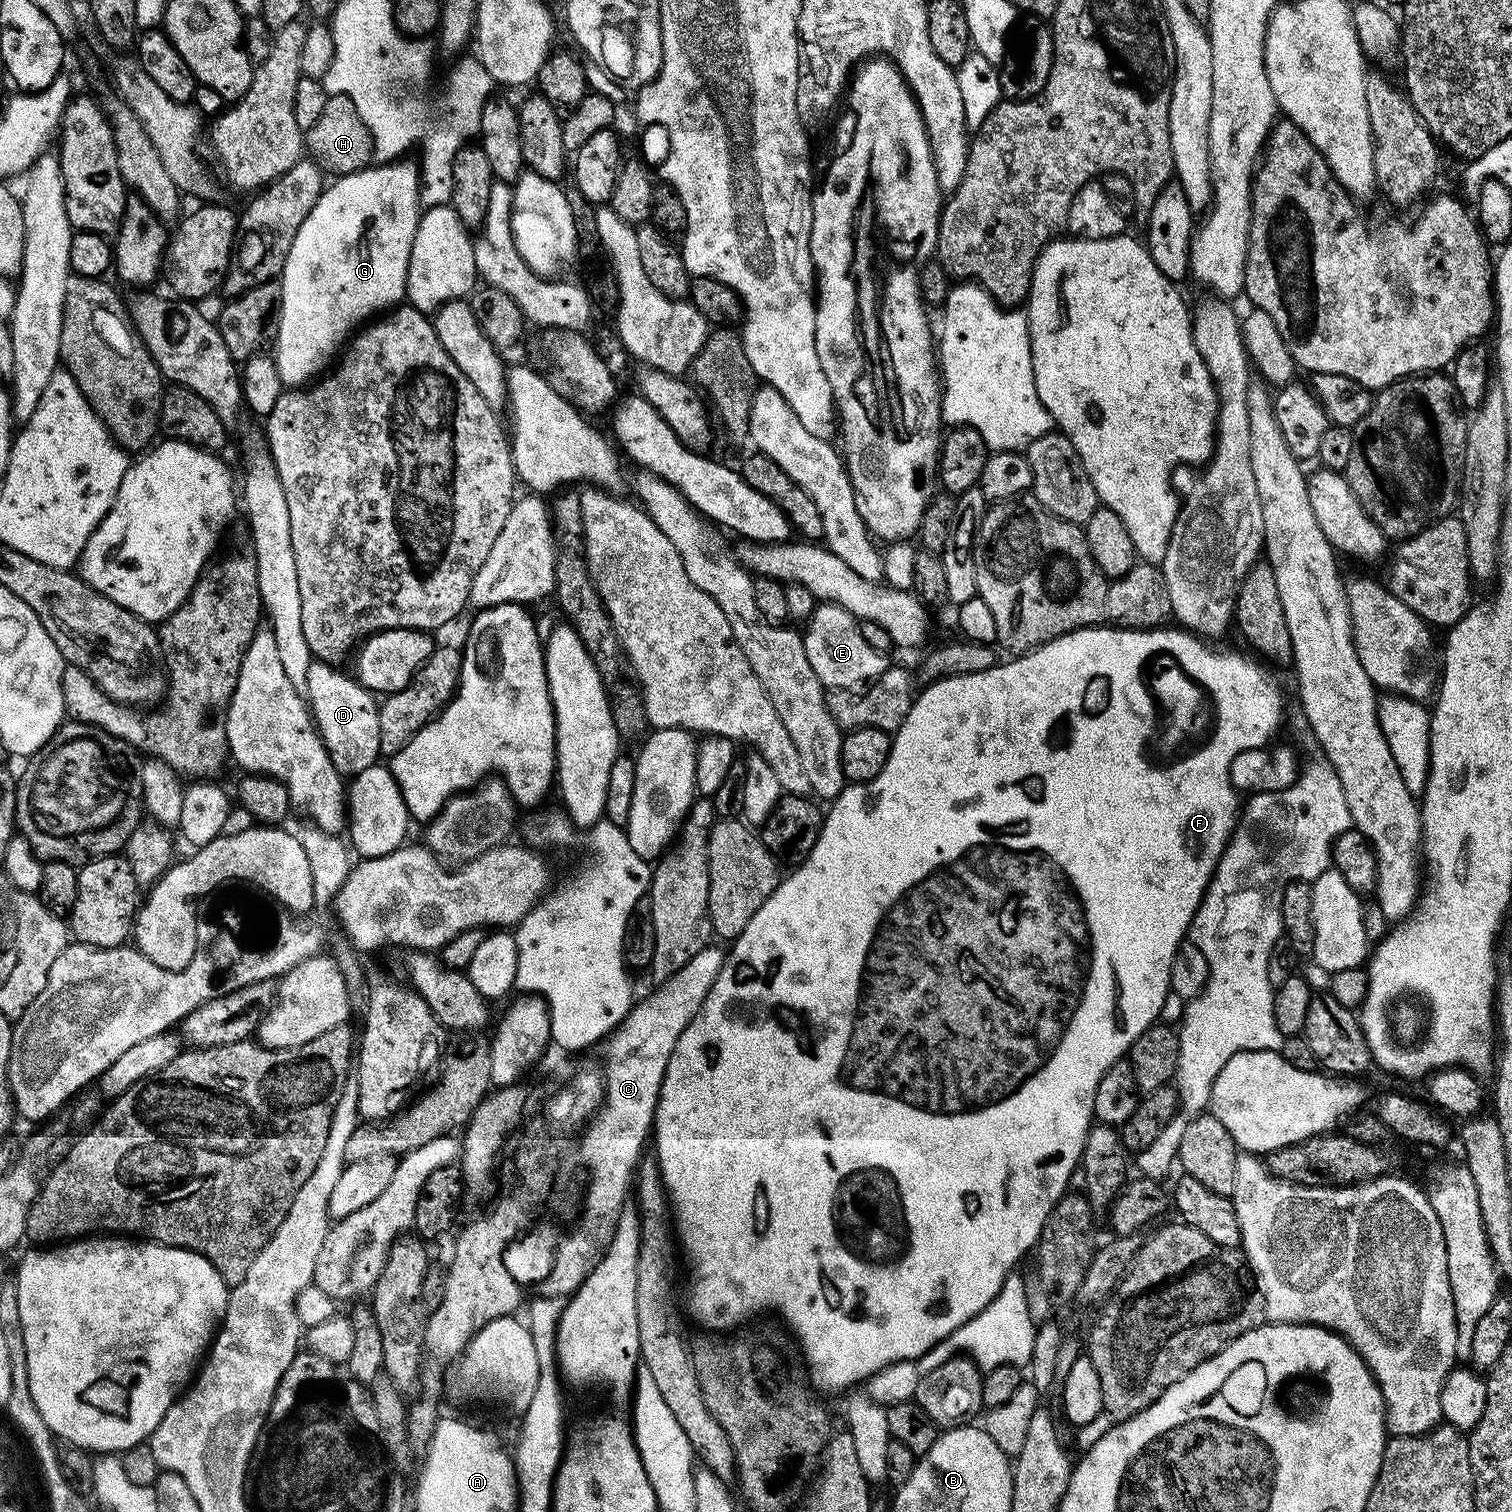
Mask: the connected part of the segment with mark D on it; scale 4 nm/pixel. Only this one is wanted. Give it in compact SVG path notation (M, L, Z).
M313 662L306 670L306 704L310 709L316 731L324 741L336 769L345 778L354 777L381 759L378 742L378 700L373 693L330 664Z

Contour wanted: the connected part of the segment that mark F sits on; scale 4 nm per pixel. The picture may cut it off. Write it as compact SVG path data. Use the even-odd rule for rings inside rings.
M1093 626L1093 627L1090 627L1090 628L1079 628L1079 629L1078 629L1078 630L1077 630L1077 631L1076 631L1076 632L1071 632L1071 633L1070 633L1070 634L1066 634L1066 635L1065 635L1065 636L1059 636L1059 638L1057 638L1057 639L1056 639L1056 640L1052 640L1052 641L1051 641L1051 642L1049 642L1049 643L1048 643L1048 644L1043 644L1043 646L1042 646L1042 647L1040 647L1040 648L1035 648L1035 650L1033 650L1033 652L1026 652L1026 653L1023 653L1023 654L1020 654L1020 655L1017 655L1017 656L1016 656L1016 657L1015 657L1015 658L1012 658L1012 659L1009 659L1009 660L1012 660L1012 661L1010 661L1010 662L1009 662L1009 664L1004 664L1004 662L998 662L998 663L997 663L997 664L995 664L995 666L993 666L993 668L991 668L991 669L990 669L990 670L982 670L982 671L981 671L981 672L979 672L979 673L978 673L978 674L962 674L962 675L961 675L961 676L947 676L947 678L945 678L945 679L944 679L944 680L933 680L933 681L931 681L931 683L929 683L929 684L928 684L928 685L927 685L927 687L925 687L925 688L928 688L928 689L926 689L926 690L925 690L925 692L924 692L924 693L922 693L922 694L921 694L921 696L920 696L920 693L919 693L919 695L917 695L917 696L916 696L916 697L915 697L915 699L913 699L913 701L912 701L912 703L911 703L911 704L909 704L909 705L908 705L908 712L907 712L907 714L905 714L905 716L904 716L904 720L903 720L903 721L902 721L902 723L901 723L901 724L900 724L900 726L899 726L899 728L897 728L897 729L896 729L896 731L895 731L895 733L894 733L894 735L893 735L893 736L892 736L892 749L891 749L891 750L890 750L890 758L889 758L889 759L888 759L888 761L887 761L887 762L886 762L886 766L882 766L882 770L881 770L881 771L880 771L880 773L879 773L879 774L877 774L877 776L876 776L876 777L874 777L874 778L873 778L873 780L871 780L871 781L870 781L870 783L866 783L866 784L848 784L848 785L847 785L847 786L845 786L845 788L844 788L844 789L842 789L842 790L841 790L841 791L840 791L840 795L839 795L839 796L837 796L837 797L836 797L836 799L835 799L835 800L833 800L833 801L831 801L831 804L830 804L830 807L829 807L829 808L832 808L832 809L830 809L830 810L829 810L829 812L828 812L828 809L827 809L827 812L826 812L826 815L825 815L825 816L824 816L824 824L823 824L823 826L821 826L821 827L820 827L820 837L819 837L819 838L818 838L818 842L817 842L817 843L816 843L816 845L815 845L815 846L814 846L814 850L810 850L810 854L809 854L809 855L808 855L808 856L805 856L805 857L804 857L804 862L803 862L803 864L798 864L798 865L795 865L795 867L793 867L793 868L792 868L792 869L791 869L791 871L789 871L789 872L792 872L792 873L790 873L790 874L789 874L789 876L788 876L788 877L786 877L786 878L785 878L785 880L784 880L784 877L783 877L783 879L781 879L781 880L780 880L780 881L779 881L779 883L777 883L777 886L776 886L776 888L775 888L775 889L774 889L774 891L773 891L773 892L772 892L772 893L771 893L771 894L770 894L770 898L766 898L766 902L765 902L765 903L764 903L764 905L763 905L763 906L761 906L761 908L760 908L760 909L758 909L758 911L757 911L757 912L756 912L756 913L755 913L755 914L754 914L754 918L750 918L750 922L749 922L749 923L748 923L748 925L747 925L747 926L746 926L746 930L742 930L742 934L741 934L741 935L740 935L740 936L737 936L737 937L736 937L736 939L735 939L735 940L733 940L733 941L731 941L731 944L730 944L730 951L729 951L729 952L728 952L728 953L727 953L727 955L725 955L725 958L724 958L724 965L723 965L723 966L722 966L722 970L721 970L721 971L720 971L720 973L719 973L719 974L718 974L718 978L714 978L714 986L710 986L710 994L706 994L706 1002L702 1002L702 1006L701 1006L701 1007L700 1007L700 1009L699 1009L699 1010L698 1010L698 1014L694 1014L694 1018L693 1018L693 1019L692 1019L692 1021L691 1021L691 1022L690 1022L690 1026L686 1026L686 1030L682 1030L682 1031L681 1031L681 1032L680 1032L680 1033L679 1033L679 1034L678 1034L678 1035L677 1035L677 1036L676 1036L676 1037L675 1037L675 1040L674 1040L674 1043L676 1043L676 1045L674 1045L674 1046L673 1046L673 1048L672 1048L672 1053L670 1053L670 1054L668 1054L668 1053L667 1053L667 1056L666 1056L666 1059L667 1059L667 1062L668 1062L668 1065L667 1065L667 1066L666 1066L666 1074L665 1074L665 1075L664 1075L664 1081L663 1081L663 1082L662 1082L662 1086L661 1086L661 1087L660 1087L660 1097L659 1097L659 1098L658 1098L658 1106L657 1106L657 1107L656 1107L656 1118L655 1118L655 1121L654 1121L654 1144L655 1144L655 1140L656 1140L656 1153L654 1153L654 1159L655 1159L655 1160L656 1160L656 1161L657 1161L657 1163L658 1163L658 1164L659 1164L659 1167L660 1167L660 1178L661 1178L661 1180L663 1180L663 1189L664 1189L664 1191L665 1191L665 1193L666 1193L666 1199L667 1199L667 1203L668 1203L668 1204L669 1204L669 1205L670 1205L670 1212L671 1212L671 1215L672 1215L672 1216L673 1216L673 1217L674 1217L674 1215L676 1215L676 1226L675 1226L675 1222L674 1222L674 1232L675 1232L675 1235L676 1235L676 1232L677 1232L677 1234L678 1234L678 1235L680 1235L680 1244L681 1244L681 1246L682 1246L682 1247L684 1247L684 1256L685 1256L685 1258L686 1258L686 1259L688 1259L688 1312L689 1312L689 1314L690 1314L690 1315L692 1315L692 1316L693 1316L693 1318L694 1318L694 1319L696 1319L696 1320L697 1320L697 1322L698 1322L698 1323L700 1323L700 1324L701 1324L701 1326L702 1326L702 1327L704 1327L704 1328L713 1328L713 1330L714 1330L714 1331L716 1331L716 1332L713 1332L713 1333L716 1333L716 1334L724 1334L724 1333L727 1333L727 1332L724 1332L724 1331L726 1331L726 1330L727 1330L727 1328L736 1328L736 1327L738 1327L738 1326L739 1326L739 1324L744 1324L744 1323L746 1323L746 1322L747 1322L747 1320L748 1320L748 1319L750 1319L750 1318L751 1318L751 1316L756 1316L756 1315L758 1315L758 1314L759 1314L759 1312L764 1312L764 1311L766 1311L766 1310L767 1310L767 1308L777 1308L777 1310L778 1310L778 1311L780 1311L780 1316L781 1316L781 1318L782 1318L782 1319L784 1319L784 1320L785 1320L785 1322L786 1322L786 1323L788 1323L788 1324L789 1324L789 1326L790 1326L790 1327L792 1327L792 1332L793 1332L793 1334L794 1334L794 1335L796 1335L796 1340L797 1340L797 1342L798 1342L798 1343L800 1343L800 1348L801 1348L801 1350L802 1350L802 1351L804 1351L804 1356L803 1356L803 1355L802 1355L802 1360L803 1360L803 1363L804 1363L804 1364L805 1364L805 1365L806 1365L806 1376L807 1376L807 1379L808 1379L808 1380L809 1380L809 1381L810 1381L810 1384L811 1384L811 1387L812 1387L812 1388L813 1388L813 1389L816 1389L816 1390L819 1390L819 1388L821 1388L821 1390L822 1390L822 1391L824 1391L824 1392L840 1392L840 1391L842 1391L842 1390L843 1390L843 1388L848 1388L848 1387L850 1387L850 1386L851 1386L851 1384L860 1384L860 1385L863 1385L863 1384L864 1384L864 1383L865 1383L865 1382L867 1382L867 1381L868 1381L868 1379L869 1379L869 1378L870 1378L870 1377L871 1377L871 1376L872 1376L872 1375L873 1375L873 1374L875 1374L875 1372L877 1372L877 1371L878 1371L878 1370L882 1370L882 1369L883 1369L883 1368L885 1368L885 1367L886 1367L886 1366L890 1366L890 1365L891 1365L891 1364L893 1364L893 1363L894 1363L894 1362L902 1362L902 1361L903 1361L903 1360L914 1360L914 1361L917 1361L917 1360L919 1360L919 1359L920 1359L920 1356L921 1356L921 1355L922 1355L922 1354L926 1354L926 1353L927 1353L927 1352L929 1352L929 1351L930 1351L930 1350L931 1350L931 1348L933 1348L933 1347L934 1347L934 1345L936 1345L936 1344L937 1344L937 1342L939 1342L939 1340L944 1340L944 1339L946 1339L946 1337L947 1337L947 1336L949 1336L949 1335L950 1335L950 1333L952 1333L952 1332L953 1332L953 1331L954 1331L954 1330L958 1330L958 1329L959 1329L959 1328L961 1328L961 1326L963 1326L963 1325L964 1325L964 1324L965 1324L965 1322L967 1322L967 1320L968 1320L968 1319L969 1319L969 1318L970 1318L970 1317L971 1317L971 1316L976 1316L976 1315L978 1315L978 1314L979 1314L979 1312L981 1312L981 1310L982 1310L982 1309L984 1309L984 1307L986 1307L986 1305L988 1305L988 1303L989 1303L989 1302L991 1302L991 1301L992 1301L992 1299L994 1299L994 1298L995 1298L995 1296L996 1296L996 1295L997 1295L997 1294L998 1294L998 1290L999 1290L999 1289L1000 1289L1000 1288L1001 1288L1001 1286L1002 1286L1002 1285L1003 1285L1003 1284L1004 1284L1004 1280L1005 1280L1005 1279L1006 1279L1006 1278L1007 1278L1007 1276L1009 1276L1009 1274L1010 1274L1010 1273L1011 1273L1011 1272L1012 1272L1012 1271L1013 1271L1013 1269L1015 1269L1015 1268L1012 1268L1012 1267L1014 1267L1014 1266L1015 1266L1015 1264L1016 1264L1016 1263L1018 1263L1018 1262L1019 1262L1019 1260L1020 1260L1020 1259L1022 1259L1022 1258L1023 1258L1023 1256L1024 1256L1024 1255L1026 1255L1026 1254L1027 1254L1027 1252L1028 1252L1028 1255L1029 1255L1029 1253L1031 1253L1031 1252L1032 1252L1032 1251L1033 1251L1033 1249L1035 1249L1035 1247L1036 1247L1036 1243L1037 1243L1037 1240L1038 1240L1038 1239L1039 1239L1039 1237L1040 1237L1040 1235L1041 1235L1041 1234L1042 1234L1042 1228L1043 1228L1043 1224L1044 1224L1044 1223L1045 1223L1045 1222L1046 1222L1046 1220L1047 1220L1047 1216L1048 1216L1048 1215L1049 1215L1049 1214L1050 1214L1050 1212L1051 1212L1051 1211L1052 1211L1052 1210L1054 1210L1054 1206L1055 1206L1055 1204L1056 1204L1056 1203L1057 1203L1057 1202L1059 1202L1059 1200L1060 1200L1060 1197L1061 1197L1061 1196L1063 1196L1063 1195L1064 1195L1064 1194L1065 1194L1065 1193L1067 1193L1067 1192L1068 1192L1068 1191L1069 1191L1069 1188L1070 1188L1070 1186L1068 1186L1068 1179L1070 1179L1070 1178L1071 1178L1071 1176L1072 1176L1072 1171L1073 1171L1073 1172L1074 1172L1074 1173L1075 1173L1075 1172L1076 1172L1076 1171L1077 1171L1077 1168L1078 1168L1078 1165L1079 1165L1079 1162L1080 1162L1080 1155L1081 1155L1081 1154L1082 1154L1082 1150L1083 1150L1083 1149L1084 1149L1084 1139L1085 1139L1085 1138L1086 1138L1086 1134L1087 1134L1087 1133L1088 1133L1088 1129L1089 1129L1089 1128L1091 1128L1091 1127L1092 1127L1092 1125L1093 1125L1093 1123L1094 1123L1094 1117L1093 1117L1093 1114L1092 1114L1092 1103L1093 1103L1093 1102L1094 1102L1094 1090L1098 1090L1098 1082L1099 1082L1099 1081L1100 1081L1100 1079L1101 1079L1101 1078L1102 1078L1102 1074L1106 1074L1106 1070L1107 1070L1107 1069L1108 1069L1108 1068L1109 1068L1109 1067L1110 1067L1110 1066L1111 1066L1111 1065L1112 1065L1112 1064L1113 1064L1113 1062L1114 1062L1114 1061L1115 1061L1115 1060L1119 1060L1119 1059L1121 1059L1121 1057L1123 1057L1123 1056L1124 1056L1124 1055L1125 1055L1125 1053L1127 1053L1127 1051L1128 1051L1128 1049L1129 1049L1129 1048L1131 1048L1131 1047L1132 1047L1132 1044L1133 1044L1133 1043L1134 1043L1134 1042L1135 1042L1135 1041L1136 1041L1136 1039L1138 1039L1138 1038L1139 1038L1139 1037L1140 1037L1140 1036L1143 1036L1143 1035L1144 1035L1144 1032L1145 1032L1145 1030L1146 1030L1146 1029L1147 1029L1147 1028L1149 1028L1149 1027L1150 1027L1150 1026L1151 1026L1151 1025L1152 1025L1152 1024L1155 1024L1155 1023L1157 1023L1157 1021L1159 1021L1159 1020L1160 1020L1160 1011L1161 1011L1161 1010L1162 1010L1162 1006L1163 1006L1163 1005L1164 1005L1164 1003L1165 1003L1165 1002L1166 1002L1166 998L1167 998L1167 997L1168 997L1168 996L1169 996L1169 994L1170 994L1170 989L1169 989L1169 986L1168 986L1168 983L1169 983L1169 982L1170 982L1170 966L1171 966L1171 965L1172 965L1172 963L1173 963L1173 962L1174 962L1174 954L1175 954L1175 953L1176 953L1176 952L1177 952L1177 950L1178 950L1178 949L1180 949L1180 945L1181 945L1181 944L1183 944L1183 943L1185 943L1185 940L1186 940L1186 937L1187 937L1187 935L1188 935L1188 927L1190 927L1190 926L1191 926L1191 924L1192 924L1192 920L1193 920L1193 919L1194 919L1194 918L1195 918L1195 916L1196 916L1196 911L1197 911L1197 910L1198 910L1198 906L1199 906L1199 905L1200 905L1200 903L1201 903L1201 902L1202 902L1202 898L1203 898L1203 897L1204 897L1204 891L1206 891L1206 890L1207 890L1207 889L1208 889L1208 883L1209 883L1209 882L1210 882L1210 881L1211 881L1211 880L1212 880L1212 875L1213 875L1213 874L1214 874L1214 870L1215 870L1215 869L1216 869L1216 867L1217 867L1217 866L1218 866L1218 862L1219 862L1219 861L1220 861L1220 859L1221 859L1221 858L1222 858L1222 854L1223 854L1223 853L1224 853L1224 851L1225 851L1225 850L1226 850L1226 846L1227 846L1227 845L1228 845L1228 839L1230 839L1230 837L1231 837L1231 836L1232 836L1232 831L1234 831L1234 829L1235 829L1235 828L1236 828L1236 821L1237 821L1237 819L1238 819L1238 817L1239 817L1239 815L1240 815L1240 813L1241 813L1241 811L1242 811L1242 800L1239 800L1239 799L1241 799L1241 797L1240 797L1240 796L1239 796L1239 795L1238 795L1238 791L1237 791L1237 790L1236 790L1236 788L1235 788L1235 787L1234 787L1234 786L1233 786L1233 785L1232 785L1232 784L1231 784L1231 763L1232 763L1232 762L1234 762L1234 758L1235 758L1235 756L1236 756L1236 755L1238 755L1238 754L1240 754L1240 753L1242 753L1242 752L1243 752L1243 751L1246 751L1246 750L1254 750L1254 749L1255 749L1255 748L1262 748L1262 747L1265 747L1265 746L1268 746L1268 745L1271 745L1271 744L1272 744L1272 743L1273 743L1273 740L1272 740L1272 735L1274 735L1274 734L1275 734L1275 732L1276 732L1276 731L1278 731L1278 730L1279 730L1279 728L1280 728L1280 719L1282 719L1282 718L1283 718L1283 716L1284 716L1284 696L1283 696L1283 694L1282 694L1282 693L1280 693L1280 688L1279 688L1279 686L1278 686L1278 685L1276 685L1276 680L1275 680L1275 678L1274 678L1274 677L1272 677L1272 676L1271 676L1271 674L1270 674L1270 673L1268 673L1268 672L1267 672L1267 670L1266 670L1266 669L1264 669L1264 668L1263 668L1263 666L1264 666L1264 667L1265 667L1265 665L1264 665L1264 664L1263 664L1263 663L1261 663L1261 661L1260 661L1260 660L1259 660L1259 659L1256 659L1256 660L1257 660L1257 661L1256 661L1256 660L1247 660L1247 658L1246 658L1246 657L1244 657L1244 656L1243 656L1243 654L1242 654L1242 653L1240 653L1240 652L1215 652L1215 650L1214 650L1214 649L1212 649L1212 648L1211 648L1211 646L1210 646L1210 645L1208 645L1208 644L1211 644L1211 643L1208 643L1208 642L1205 642L1205 641L1204 641L1204 640L1203 640L1203 639L1201 639L1201 637L1199 637L1199 636L1197 636L1197 635L1195 635L1195 634L1193 634L1193 633L1191 633L1191 632L1189 632L1189 631L1187 631L1187 630L1185 630L1185 629L1183 629L1183 628L1181 628L1181 627L1179 627L1179 626L1161 626L1161 627L1158 627L1158 628L1117 628L1117 627L1115 627L1115 626ZM1155 656L1158 656L1158 657L1160 657L1160 659L1162 659L1162 660L1167 660L1167 659L1168 659L1168 661L1169 661L1169 662L1172 662L1172 663L1173 663L1173 664L1174 664L1174 670L1178 670L1178 671L1180 671L1180 672L1182 672L1182 676L1184 676L1184 680L1186 680L1186 682L1188 682L1188 684L1190 684L1190 686L1192 686L1192 688L1194 688L1194 690L1196 690L1196 692L1198 692L1198 698L1200 698L1200 710L1202 710L1202 714L1204 714L1204 716L1206 716L1206 720L1204 720L1204 728L1202 728L1202 730L1200 730L1200 732L1198 732L1198 734L1192 734L1192 736L1188 736L1188 738L1186 738L1186 740L1182 740L1182 744L1180 744L1180 746L1176 746L1176 748L1172 748L1172 750L1162 750L1162 740L1164 740L1164 736L1166 736L1166 732L1168 732L1168 724L1170 724L1170 712L1168 712L1168 710L1167 710L1167 708L1166 708L1166 706L1164 706L1164 704L1162 704L1162 698L1158 698L1158 694L1156 694L1156 692L1154 692L1154 686L1152 686L1152 684L1151 684L1151 679L1150 679L1150 676L1149 676L1149 675L1146 675L1146 674L1143 674L1143 673L1144 673L1144 664L1145 664L1145 663L1146 663L1146 662L1150 662L1150 661L1152 661L1152 660L1153 660L1153 659L1154 659L1154 657L1155 657ZM902 1176L904 1176L904 1177L905 1177L905 1186L904 1186L904 1189L905 1189L905 1190L906 1190L906 1194L902 1194L902 1190L898 1190L898 1180L899 1180L899 1179L900 1179L900 1178L901 1178L901 1177L902 1177ZM836 1188L856 1188L856 1192L864 1192L864 1196L856 1196L856 1200L852 1200L852 1208L836 1208L836 1224L832 1224L832 1223L831 1223L831 1222L830 1222L830 1201L831 1201L831 1200L832 1200L832 1196L831 1196L831 1195L832 1195L832 1192L836 1192ZM872 1212L876 1212L876 1220L880 1220L880 1228L872 1228ZM840 1220L848 1220L848 1228L840 1228ZM911 1256L913 1256L913 1258L914 1258L914 1260L915 1260L915 1262L914 1262L914 1268L913 1268L913 1270L912 1270L912 1272L910 1272L910 1273L908 1273L908 1274L907 1274L907 1276L896 1276L896 1275L895 1275L895 1274L894 1274L894 1273L892 1273L892 1271L894 1271L894 1270L895 1270L895 1268L900 1268L900 1267L902 1267L902 1266L903 1266L903 1264L904 1264L904 1263L906 1263L906 1262L907 1262L907 1260L908 1260L908 1259L910 1259L910 1258L911 1258Z

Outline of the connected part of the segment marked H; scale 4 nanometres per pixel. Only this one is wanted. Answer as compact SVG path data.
M329 96L318 122L304 132L307 159L320 167L320 171L335 178L360 172L373 163L372 135L366 130L354 102L349 96Z

